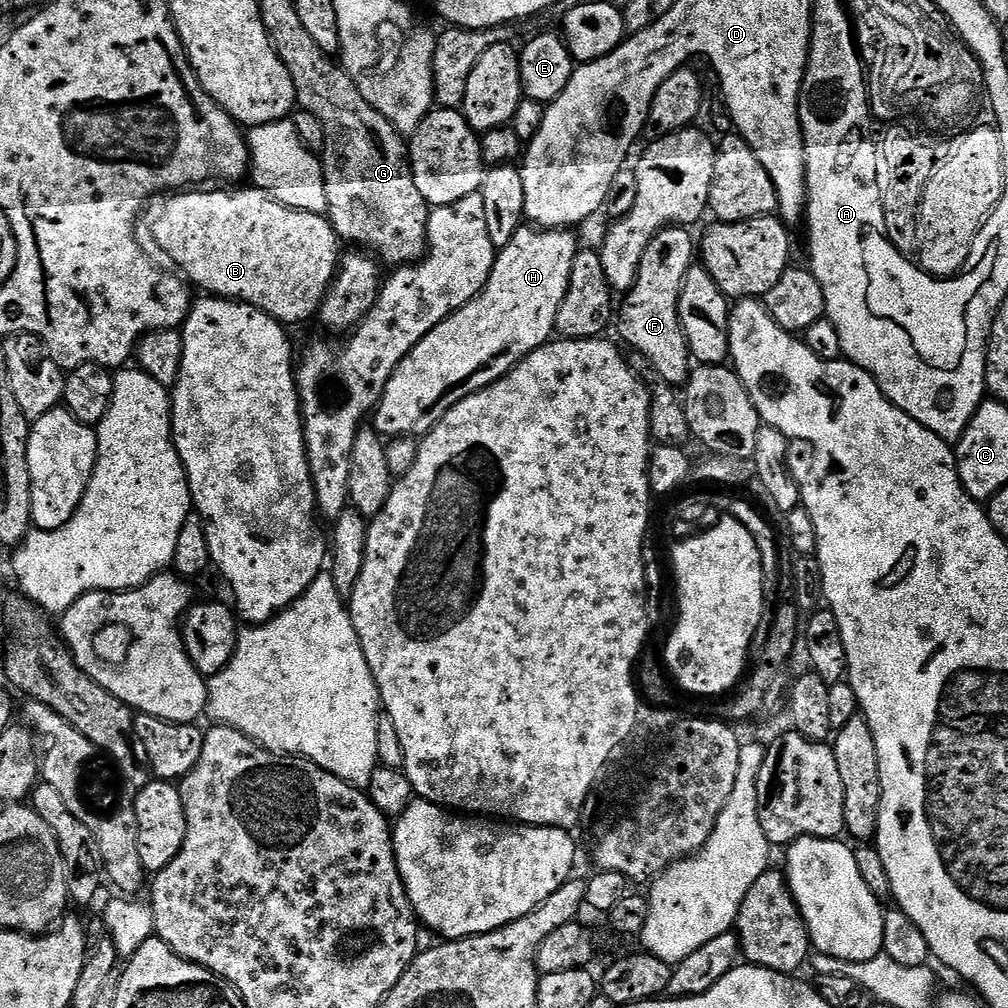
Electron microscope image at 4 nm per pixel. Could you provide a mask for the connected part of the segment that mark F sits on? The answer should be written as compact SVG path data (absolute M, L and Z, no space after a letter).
M682 226L663 228L643 251L635 284L623 293L624 305L619 305L614 316L614 332L621 336L634 351L648 359L655 375L673 386L688 382L690 353L680 325L678 302L685 276L696 258L696 242L689 229Z

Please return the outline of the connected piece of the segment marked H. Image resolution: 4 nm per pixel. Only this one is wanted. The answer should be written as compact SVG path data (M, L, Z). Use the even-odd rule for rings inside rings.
M521 226L518 228L514 236L510 238L510 242L503 245L503 247L497 251L492 273L484 289L479 292L470 303L458 309L453 316L448 316L438 326L434 326L434 330L430 330L430 334L426 334L422 338L422 342L418 342L418 346L414 346L414 350L410 350L408 357L394 370L394 374L390 378L390 382L386 386L386 390L382 394L379 405L374 412L374 420L376 416L374 427L376 431L380 433L381 437L422 438L453 406L458 402L462 402L462 398L466 398L470 394L474 394L478 390L490 386L494 381L502 379L503 376L505 376L507 372L511 372L520 361L526 359L535 348L541 348L543 344L547 344L553 339L556 330L558 310L564 301L564 295L568 289L568 283L570 282L570 270L574 266L574 258L578 251L574 233L575 231L572 230L541 230L536 226Z

